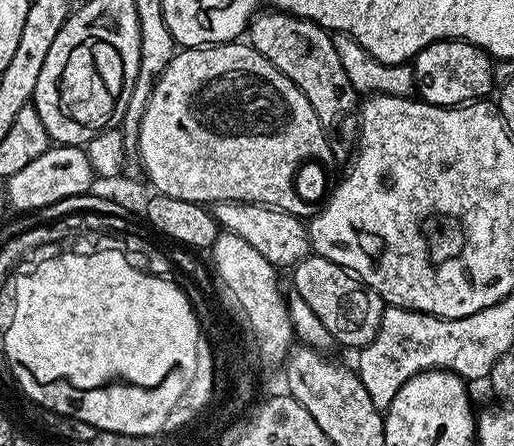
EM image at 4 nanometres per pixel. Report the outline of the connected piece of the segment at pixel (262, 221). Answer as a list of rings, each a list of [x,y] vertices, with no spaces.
[[[217,201],[213,205],[213,216],[220,230],[225,233],[236,233],[245,239],[269,263],[276,267],[293,267],[308,256],[311,239],[307,236],[307,225],[300,218],[294,217],[280,209],[268,205],[254,205],[244,201]]]

